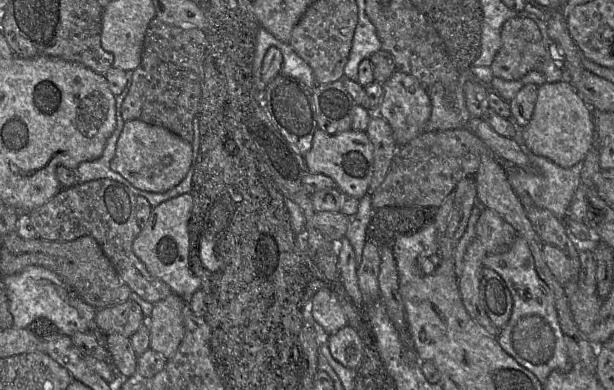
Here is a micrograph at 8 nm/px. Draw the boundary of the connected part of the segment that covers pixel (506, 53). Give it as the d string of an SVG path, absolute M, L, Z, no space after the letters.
M515 16L508 19L501 30L501 47L491 66L495 78L516 81L531 71L539 70L546 56L543 37L536 24L527 17Z

